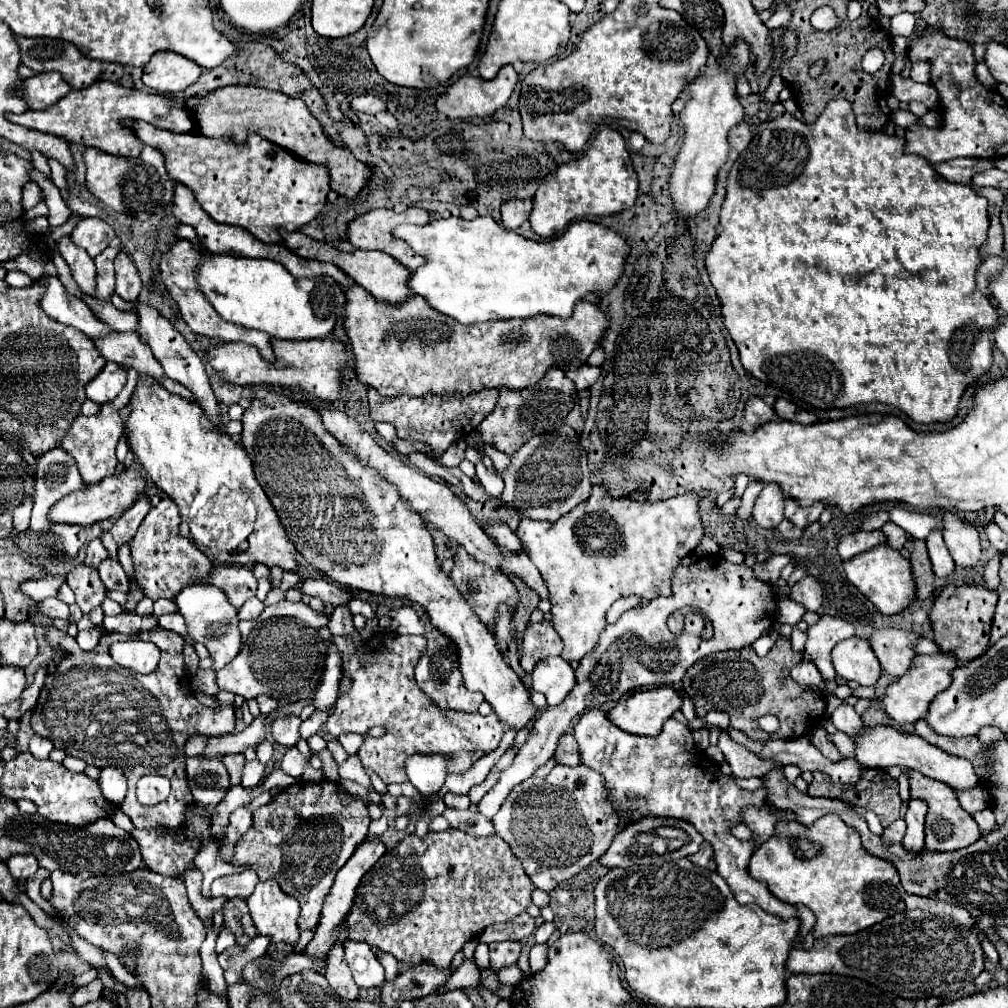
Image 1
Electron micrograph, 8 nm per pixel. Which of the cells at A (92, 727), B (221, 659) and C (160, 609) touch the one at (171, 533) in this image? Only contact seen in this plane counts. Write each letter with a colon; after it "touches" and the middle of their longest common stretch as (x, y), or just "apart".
A: apart
B: touches (183, 588)
C: touches (163, 597)

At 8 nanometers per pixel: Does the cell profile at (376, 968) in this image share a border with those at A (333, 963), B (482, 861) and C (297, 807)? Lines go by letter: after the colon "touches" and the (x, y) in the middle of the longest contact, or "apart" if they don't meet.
A: touches (350, 969)
B: touches (360, 941)
C: apart

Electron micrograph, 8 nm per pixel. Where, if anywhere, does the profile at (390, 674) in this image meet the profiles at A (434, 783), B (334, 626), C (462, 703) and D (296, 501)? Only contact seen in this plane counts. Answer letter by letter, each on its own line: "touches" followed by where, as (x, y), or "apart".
A: touches (424, 754)
B: touches (349, 639)
C: touches (428, 696)
D: touches (499, 718)

